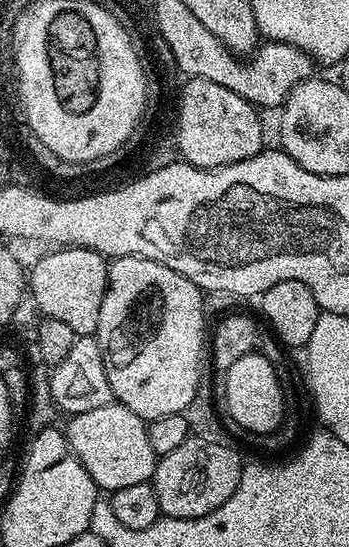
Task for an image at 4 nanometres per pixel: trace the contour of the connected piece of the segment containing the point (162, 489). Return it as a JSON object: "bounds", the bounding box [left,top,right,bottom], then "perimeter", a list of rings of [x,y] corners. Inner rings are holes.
{"bounds":[151,436,242,517],"perimeter":[[[189,436],[182,444],[178,444],[178,448],[174,448],[174,452],[159,455],[151,483],[156,490],[163,517],[206,516],[230,500],[234,488],[238,488],[242,458],[228,449],[225,444],[210,444],[210,440]]]}

